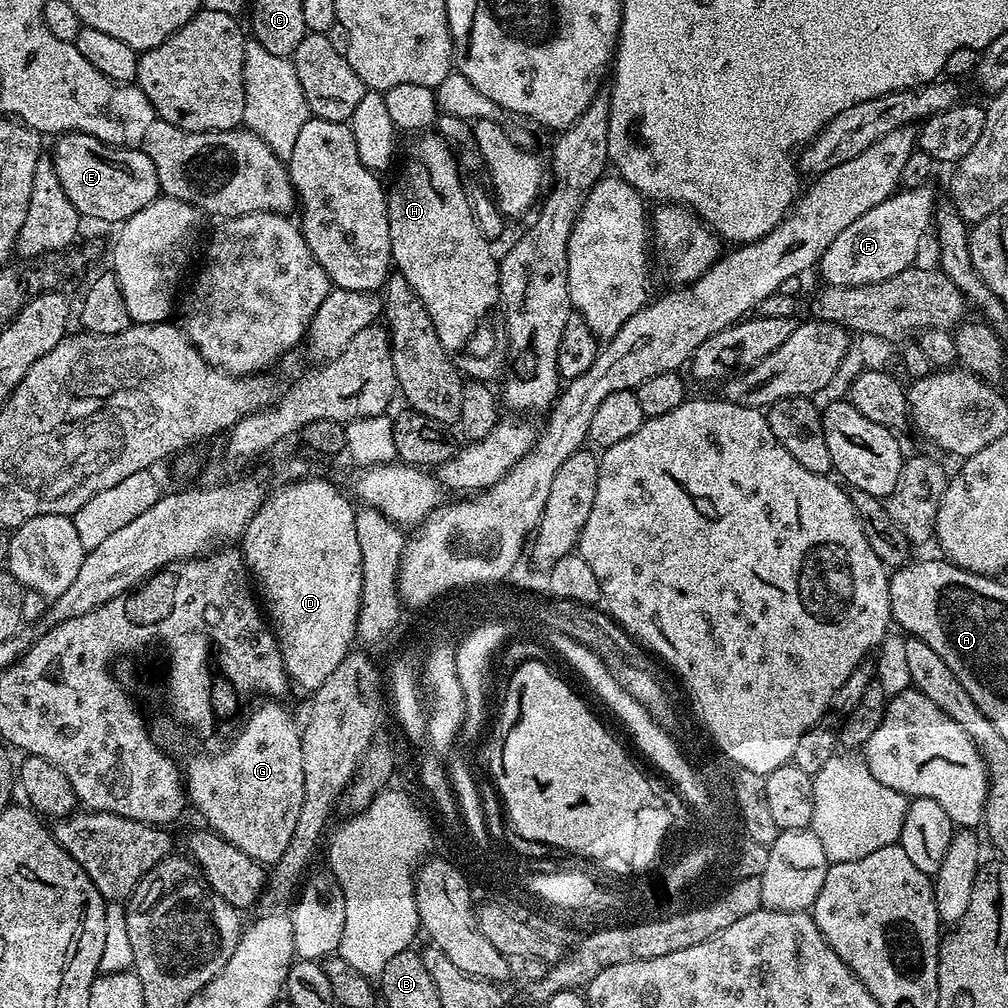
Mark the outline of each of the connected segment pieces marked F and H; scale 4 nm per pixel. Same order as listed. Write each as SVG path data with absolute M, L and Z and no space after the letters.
M931 186L905 187L888 196L878 206L866 210L862 218L854 218L830 246L826 246L818 261L818 273L828 286L862 286L863 284L881 284L886 278L894 278L894 274L902 274L902 270L913 267L917 263L916 255L920 252L920 243L924 235L929 235L930 225L938 203L936 192Z
M420 134L415 137L417 140L409 146L408 153L404 156L404 165L400 168L400 181L393 188L390 188L390 191L387 193L392 262L395 271L402 278L406 278L406 282L410 282L410 286L414 290L414 294L418 294L422 306L426 306L426 314L430 314L430 322L434 322L434 330L438 334L438 342L442 342L444 349L452 355L452 361L456 369L465 377L488 382L491 381L490 378L496 371L498 371L497 373L501 371L502 365L506 360L503 351L500 351L501 353L496 352L496 347L499 344L501 347L502 344L502 332L498 327L497 316L498 309L500 308L500 266L497 257L495 255L492 257L493 245L482 234L482 230L478 230L478 222L474 218L470 192L467 187L464 189L464 180L460 177L460 168L456 165L456 156L452 153L451 146L442 137L430 135L432 134Z

